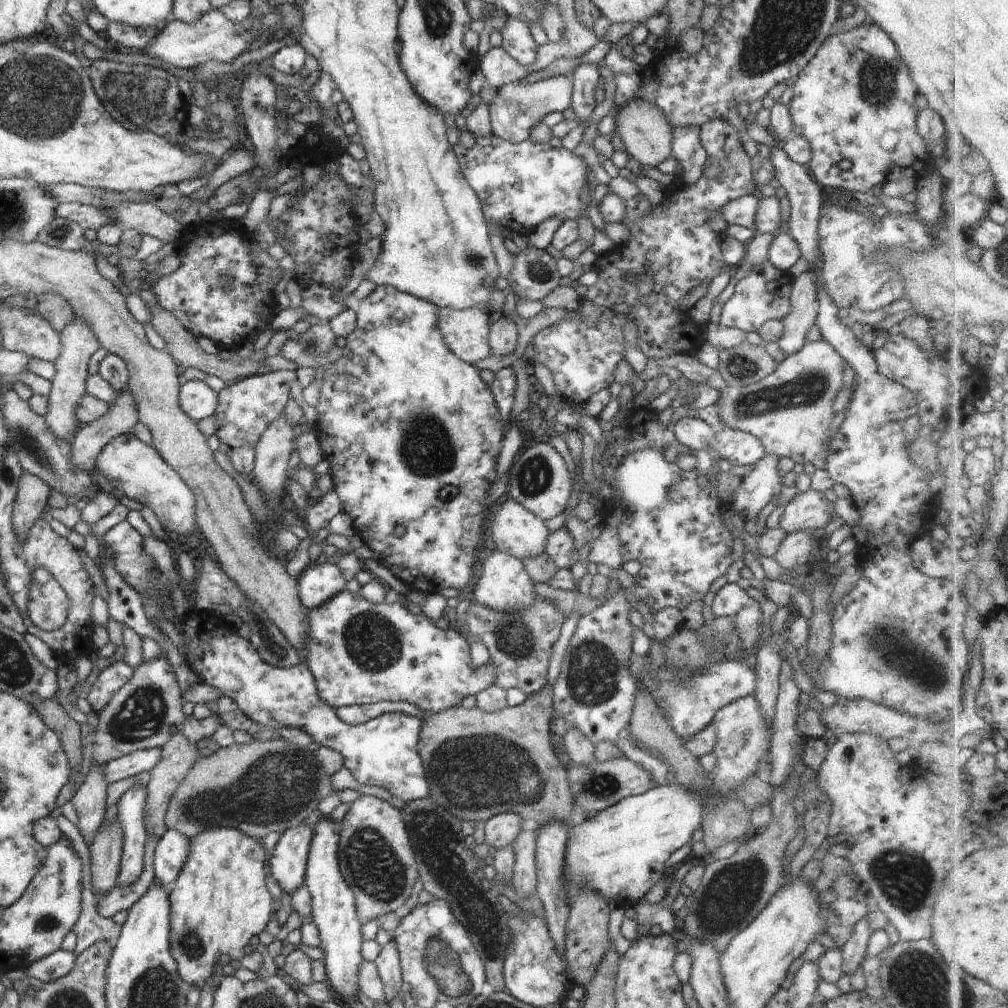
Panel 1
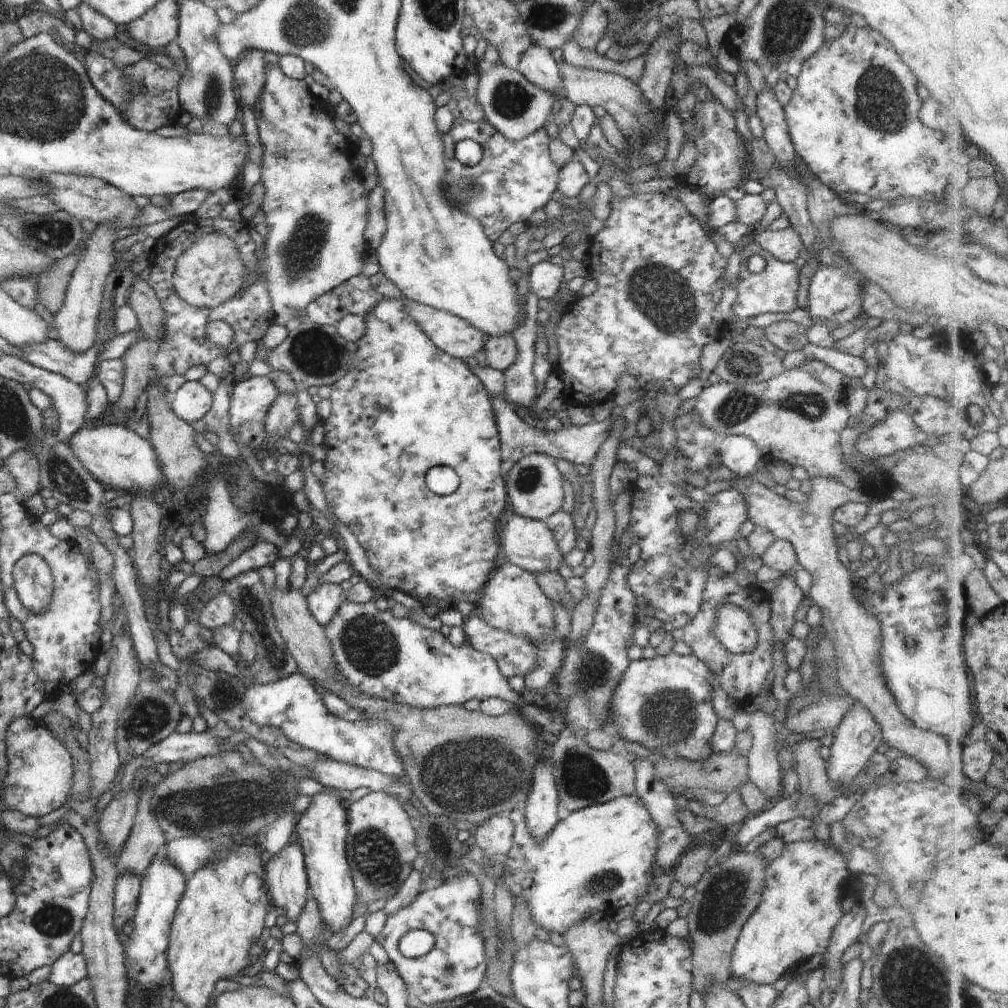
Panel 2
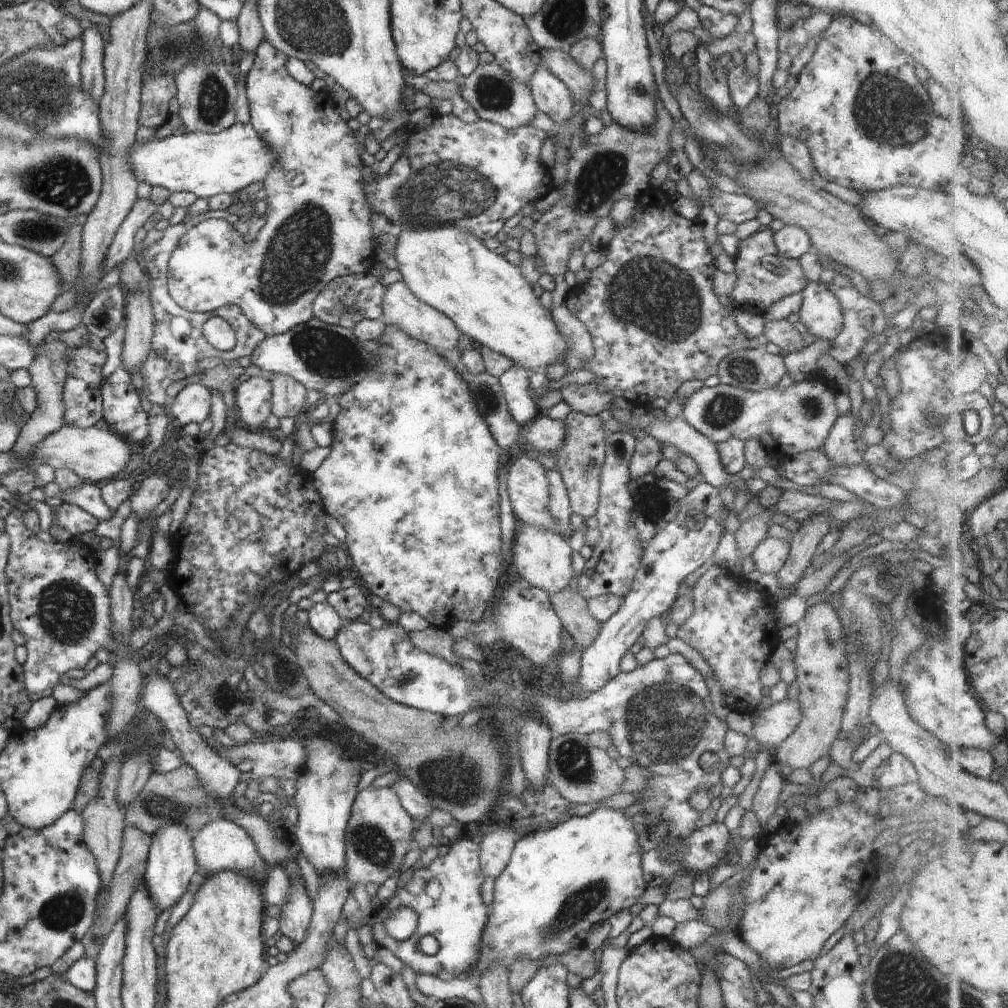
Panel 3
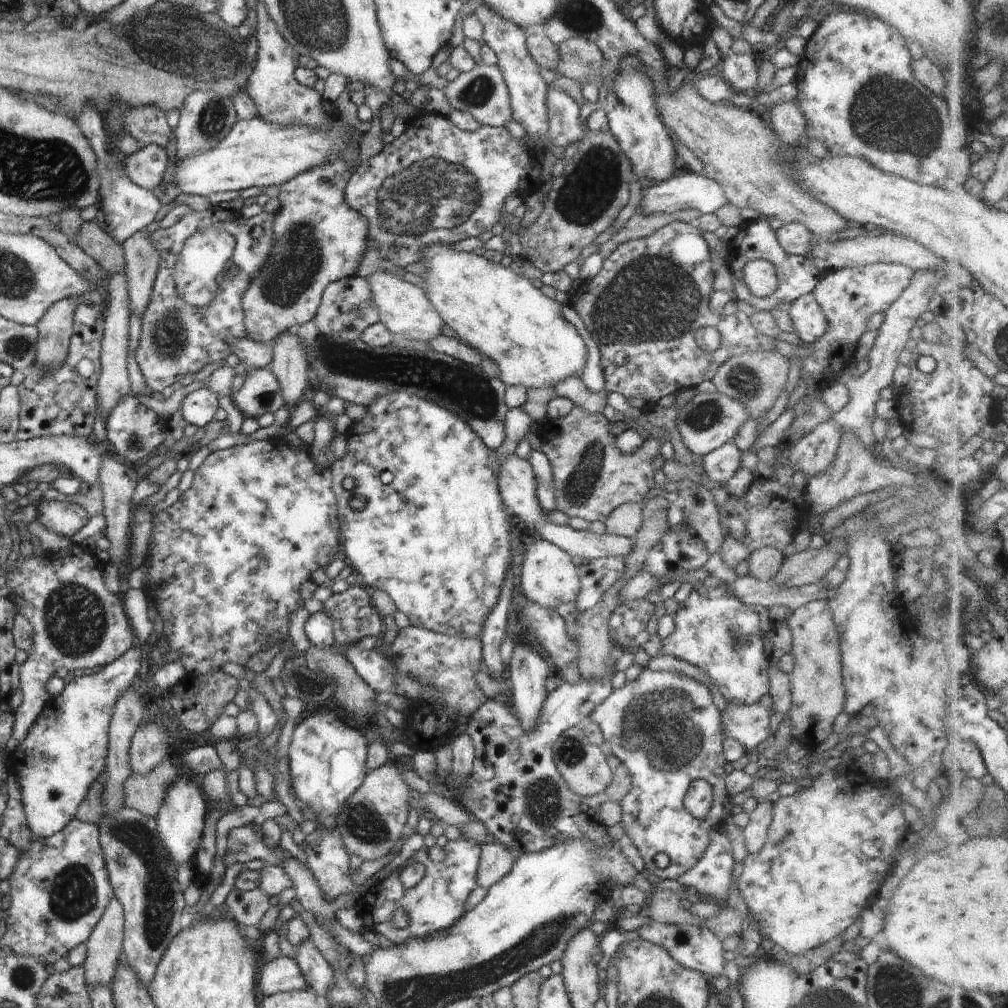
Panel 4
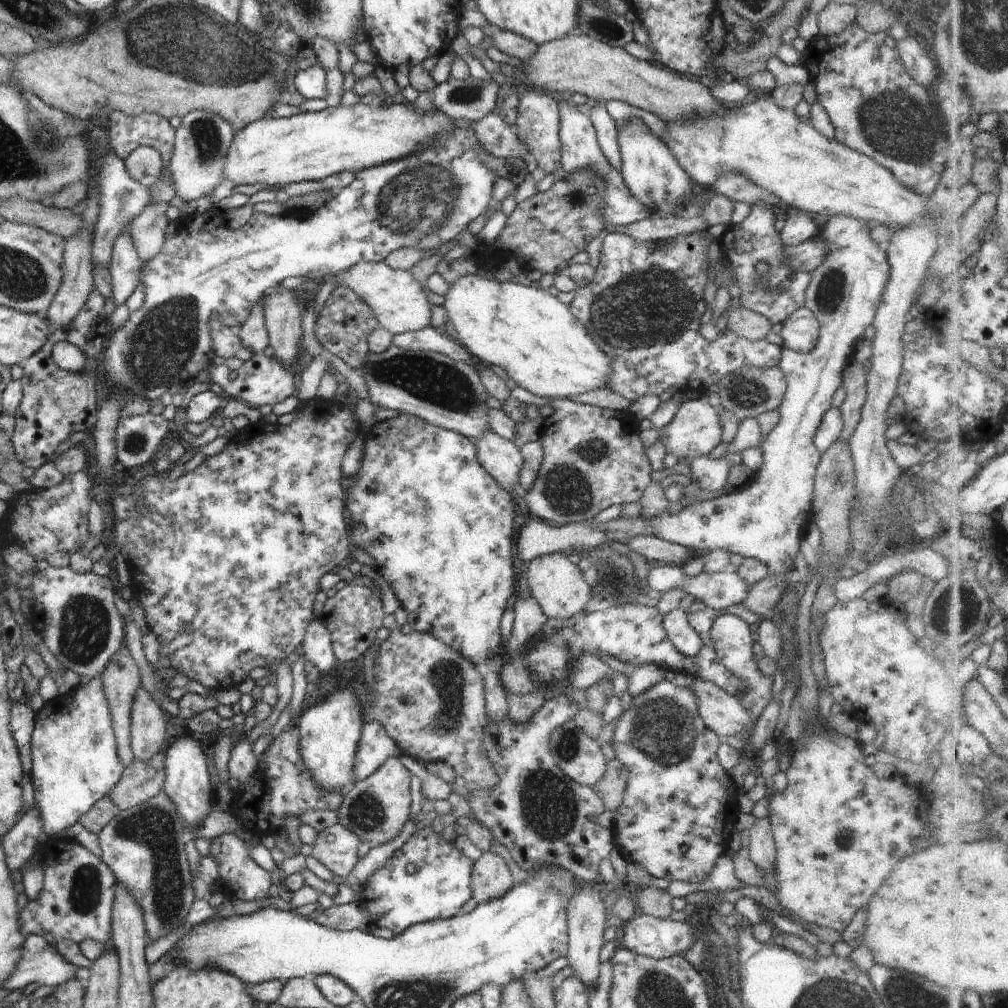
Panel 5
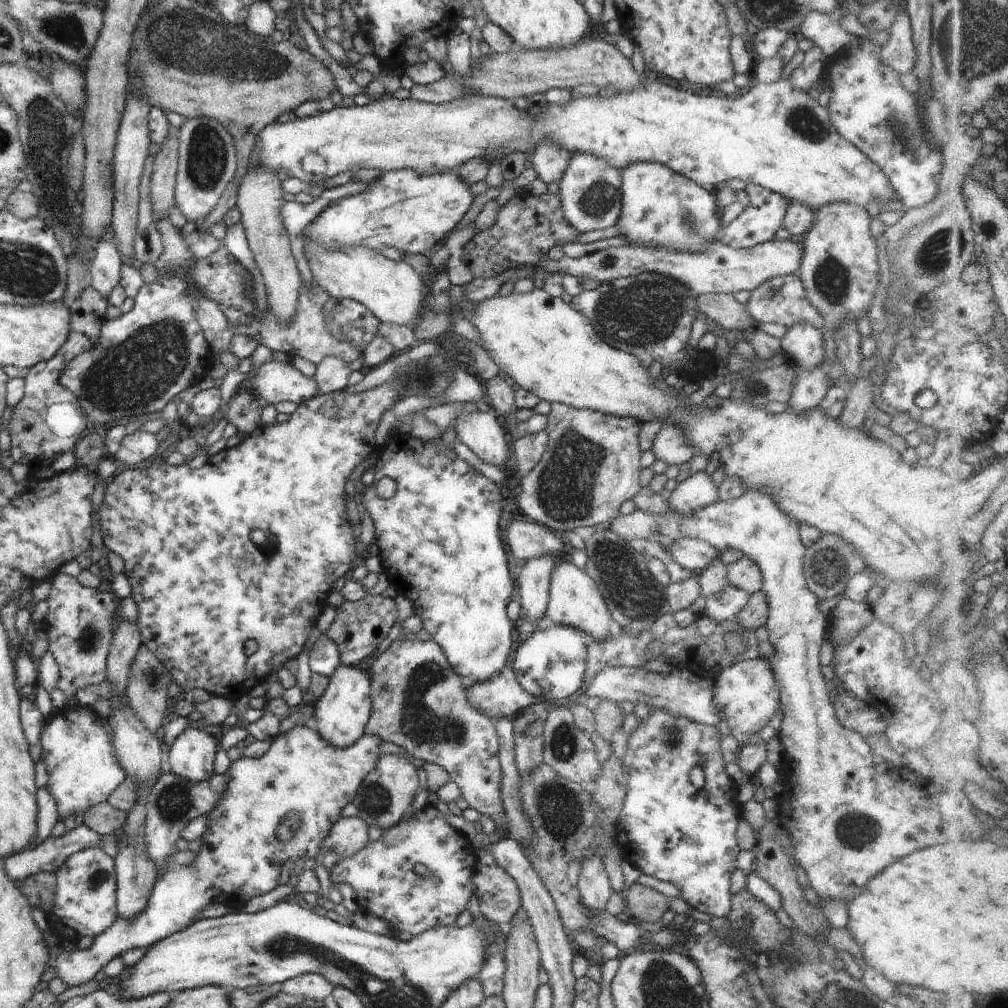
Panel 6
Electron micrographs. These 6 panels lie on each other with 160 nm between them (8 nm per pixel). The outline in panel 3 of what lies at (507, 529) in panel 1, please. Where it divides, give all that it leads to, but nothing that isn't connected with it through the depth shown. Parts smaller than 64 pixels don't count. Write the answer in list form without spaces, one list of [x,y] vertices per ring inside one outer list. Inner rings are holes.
[[[518,523],[518,528],[510,552],[513,564],[521,578],[532,586],[544,590],[549,596],[569,587],[569,582],[576,575],[572,567],[573,550],[568,540],[546,528]]]

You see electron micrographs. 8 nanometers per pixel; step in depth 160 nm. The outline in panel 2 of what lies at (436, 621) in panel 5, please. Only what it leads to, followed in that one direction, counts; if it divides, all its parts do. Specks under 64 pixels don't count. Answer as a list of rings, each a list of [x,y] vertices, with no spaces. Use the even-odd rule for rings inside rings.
[[[380,298],[368,314],[364,314],[366,329],[364,336],[356,340],[358,350],[350,358],[348,372],[336,380],[330,388],[330,403],[332,410],[330,416],[323,421],[324,442],[326,448],[324,484],[322,492],[326,495],[329,510],[342,524],[350,529],[350,532],[358,539],[358,542],[368,555],[370,567],[379,575],[382,582],[394,591],[407,593],[409,596],[426,601],[430,608],[434,605],[444,606],[445,609],[455,607],[460,600],[476,605],[481,595],[484,584],[488,581],[488,574],[498,565],[501,560],[500,544],[500,518],[506,506],[506,488],[504,476],[501,475],[501,443],[496,426],[496,414],[492,408],[491,395],[480,382],[480,378],[472,372],[471,368],[463,359],[453,358],[436,348],[436,344],[428,338],[428,334],[422,330],[422,326],[408,318],[406,314],[406,302],[400,298]],[[436,466],[450,466],[460,480],[460,486],[450,496],[436,496],[426,486],[426,472]]]

